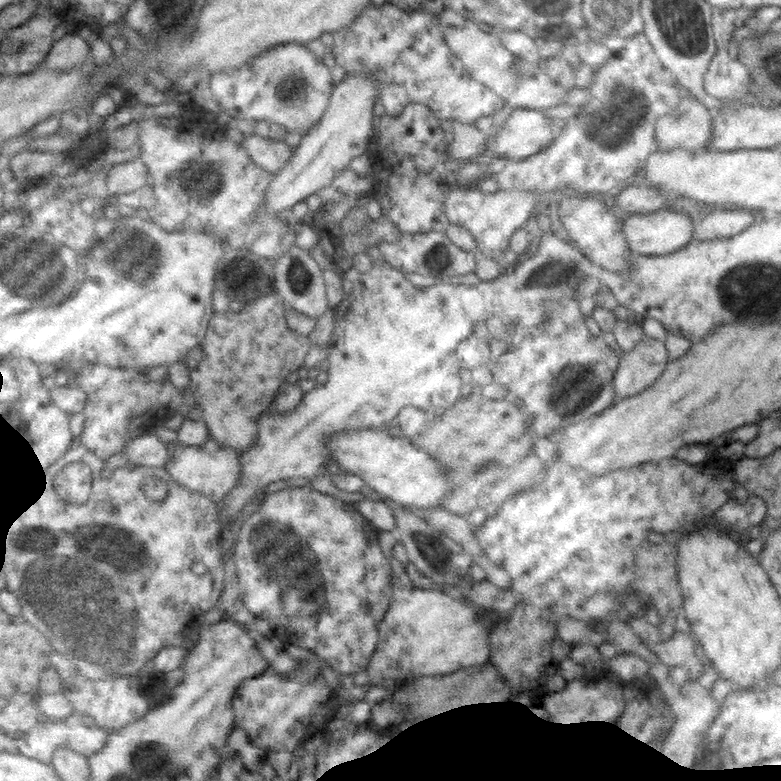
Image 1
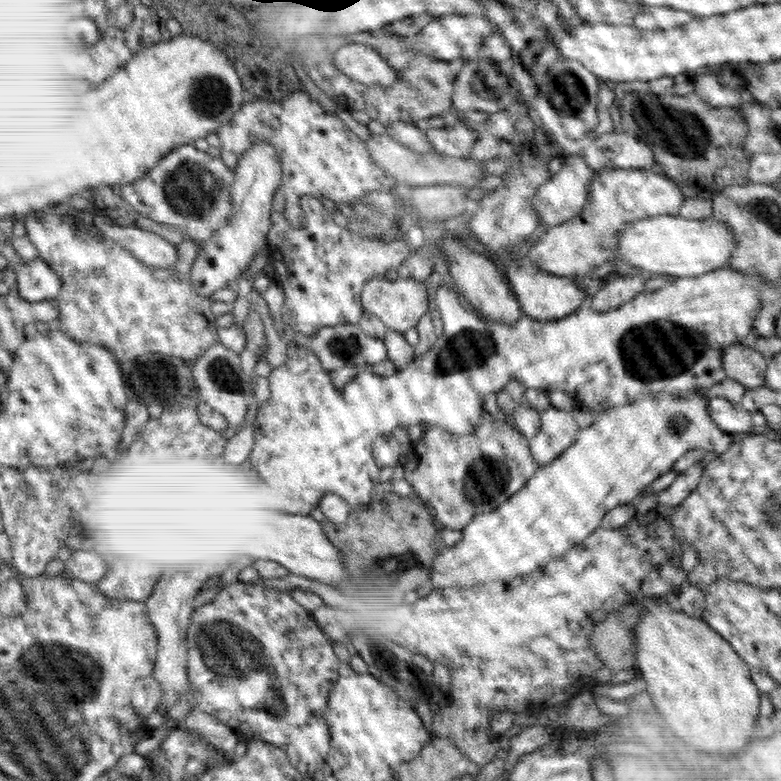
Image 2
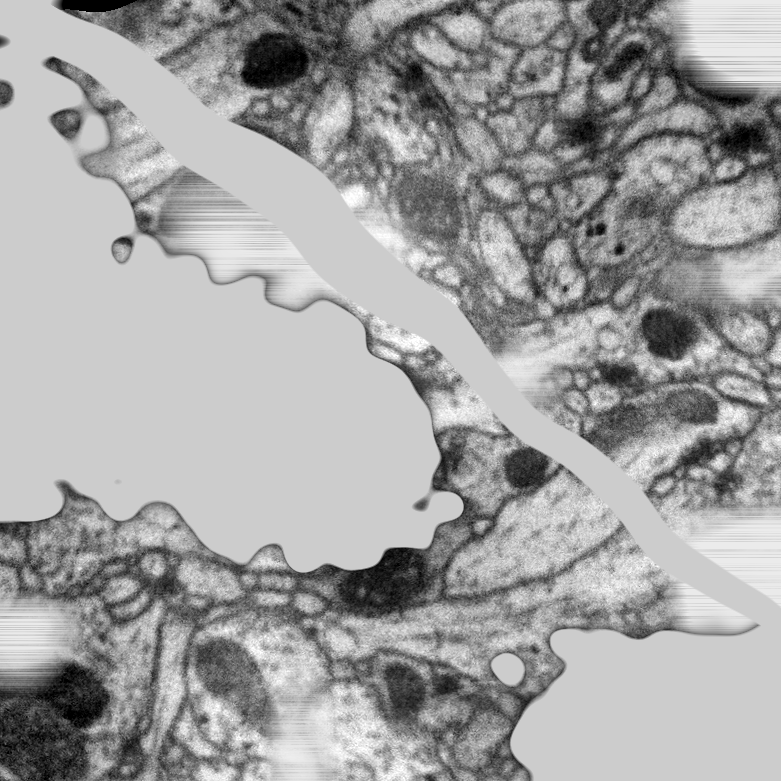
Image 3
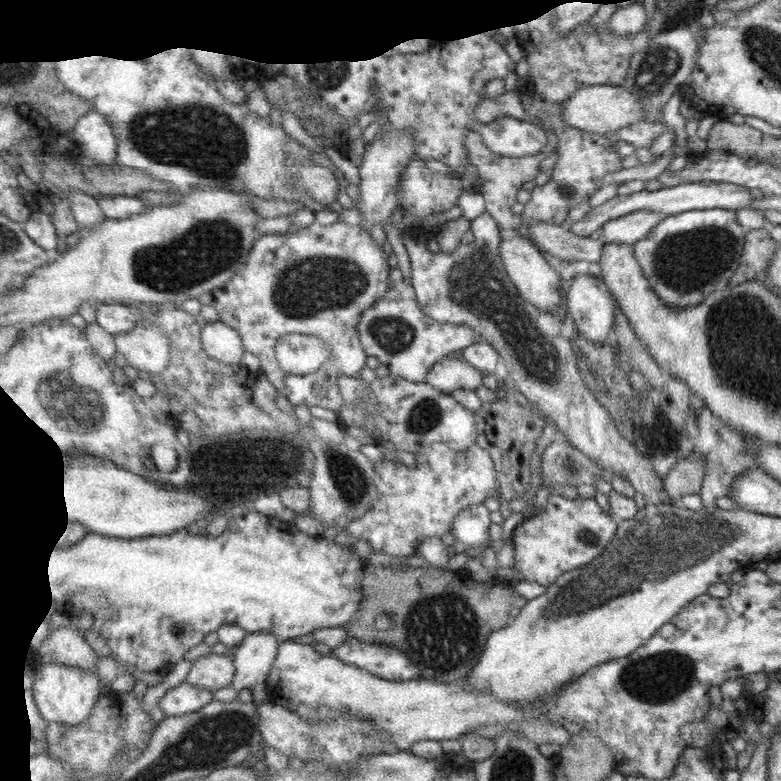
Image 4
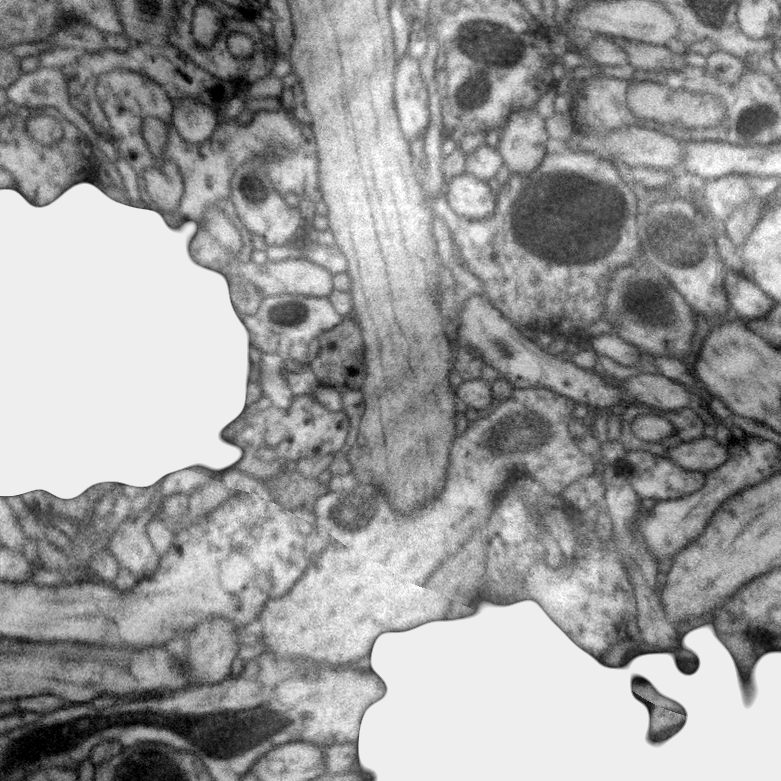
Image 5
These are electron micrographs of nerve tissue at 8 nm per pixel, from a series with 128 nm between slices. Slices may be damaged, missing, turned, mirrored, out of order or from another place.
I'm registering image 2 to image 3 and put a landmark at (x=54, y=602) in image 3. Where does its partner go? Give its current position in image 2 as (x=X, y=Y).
(x=32, y=582)

